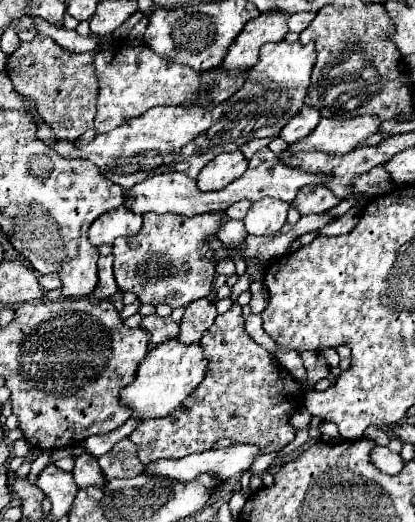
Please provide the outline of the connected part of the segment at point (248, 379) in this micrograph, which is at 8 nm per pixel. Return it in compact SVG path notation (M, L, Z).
M246 274L240 276L232 286L232 308L218 314L200 340L202 352L208 358L208 370L198 388L174 414L144 420L130 434L130 440L138 446L138 458L142 464L158 458L182 458L194 452L204 452L222 438L230 438L234 444L256 444L260 454L276 452L294 440L296 430L290 424L290 414L304 406L304 392L290 372L278 366L278 360L274 360L270 352L254 342L244 330L238 296L246 292L248 286L250 278Z

